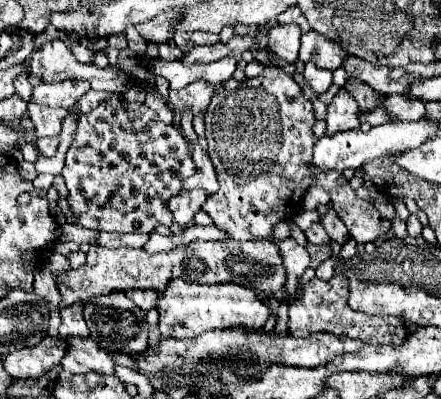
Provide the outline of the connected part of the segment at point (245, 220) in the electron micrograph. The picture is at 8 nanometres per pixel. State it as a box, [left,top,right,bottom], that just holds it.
[201,29,317,295]

